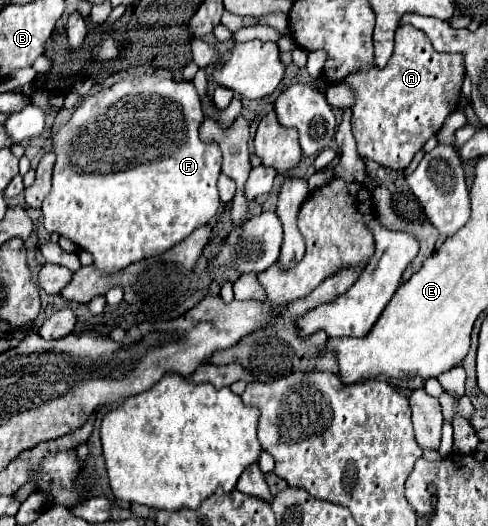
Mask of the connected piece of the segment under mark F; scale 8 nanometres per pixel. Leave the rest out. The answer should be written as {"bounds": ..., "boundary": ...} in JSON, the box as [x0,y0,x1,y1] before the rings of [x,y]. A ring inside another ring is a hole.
{"bounds":[42,75,222,275],"boundary":[[[142,75],[142,77],[132,77],[118,81],[116,85],[86,97],[82,105],[74,111],[72,119],[54,135],[54,153],[56,153],[56,165],[54,165],[54,177],[52,177],[52,191],[42,203],[42,217],[44,217],[44,227],[48,233],[60,233],[62,237],[68,237],[72,243],[76,243],[80,249],[92,253],[94,257],[94,269],[100,271],[102,275],[112,275],[122,269],[126,269],[130,263],[142,261],[146,257],[162,255],[170,247],[178,245],[182,239],[186,239],[192,231],[198,227],[210,223],[220,207],[222,201],[218,197],[218,177],[220,177],[220,163],[222,155],[216,145],[206,145],[198,137],[198,125],[202,121],[202,107],[198,93],[190,81],[174,81],[174,79],[164,79],[158,75]]]}

